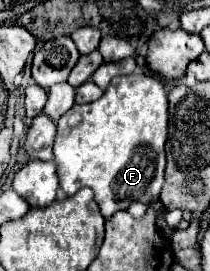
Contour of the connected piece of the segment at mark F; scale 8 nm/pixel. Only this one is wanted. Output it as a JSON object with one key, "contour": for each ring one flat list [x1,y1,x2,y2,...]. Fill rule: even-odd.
{"contour":[[124,75,114,77,110,87,94,103,74,105,62,119,58,119,58,133,54,141,54,163,58,169,60,187,66,195,74,195,80,187,90,187,104,217,128,209,130,203,152,205,160,199,164,185,164,145,168,137,168,95,162,79,156,75]]}

